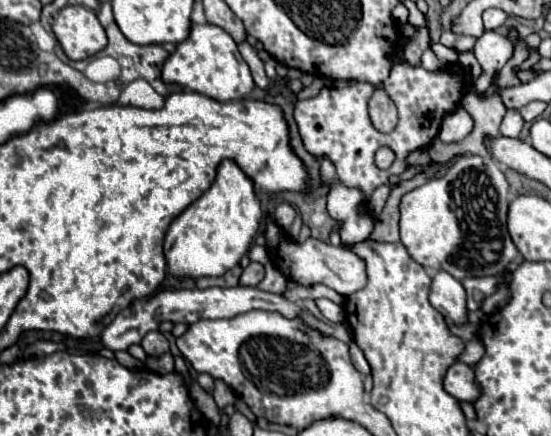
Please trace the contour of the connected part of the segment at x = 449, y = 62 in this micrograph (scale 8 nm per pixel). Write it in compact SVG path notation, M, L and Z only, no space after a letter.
M434 43L432 49L434 49L434 53L440 57L442 67L452 67L452 65L458 63L458 53L452 51L452 49L448 49L448 47L444 47L442 43Z

